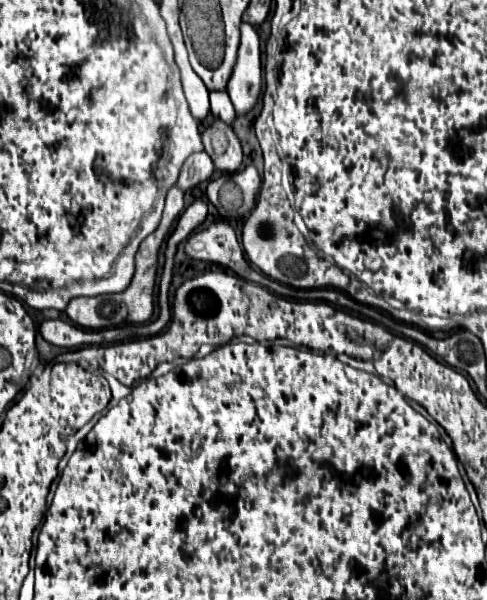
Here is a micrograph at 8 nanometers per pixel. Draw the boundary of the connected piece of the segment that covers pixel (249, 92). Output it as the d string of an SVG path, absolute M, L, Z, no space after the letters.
M242 23L240 55L234 67L232 79L228 81L228 95L236 109L236 115L246 115L258 103L262 91L262 69L260 69L260 39L252 25Z

